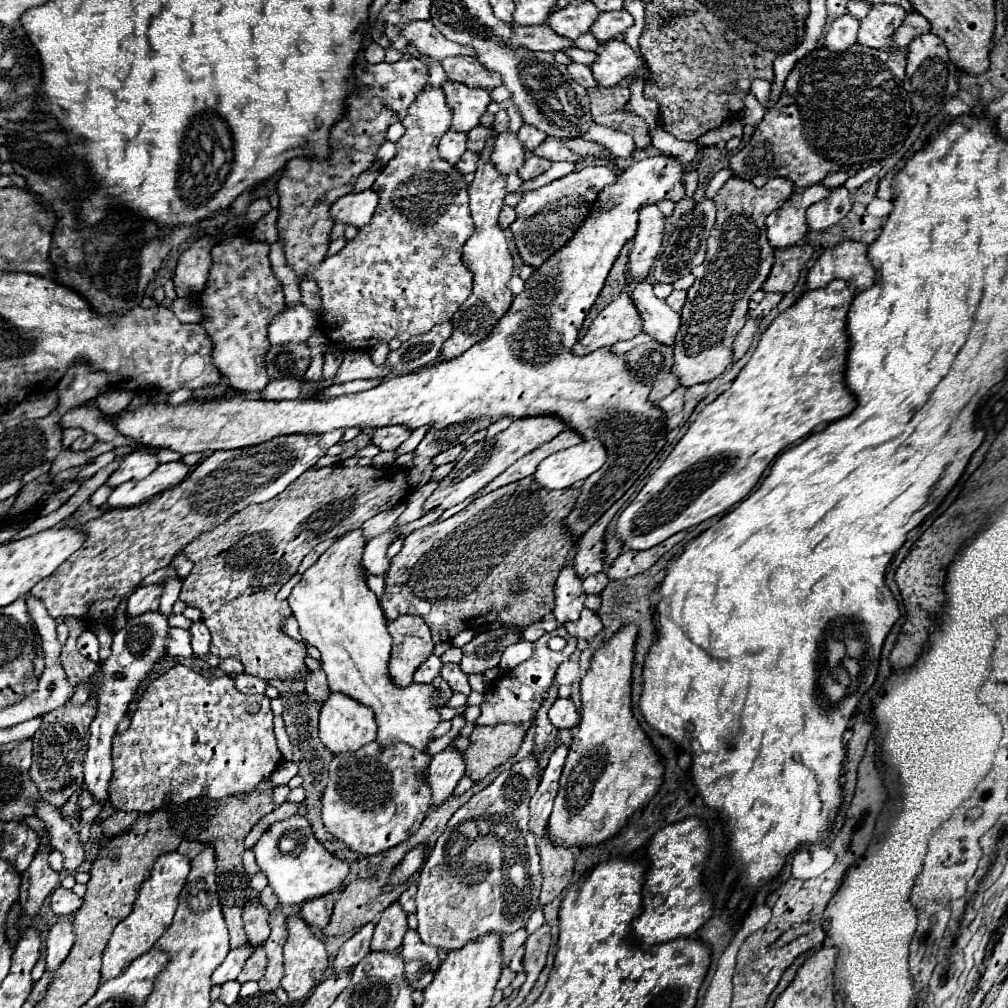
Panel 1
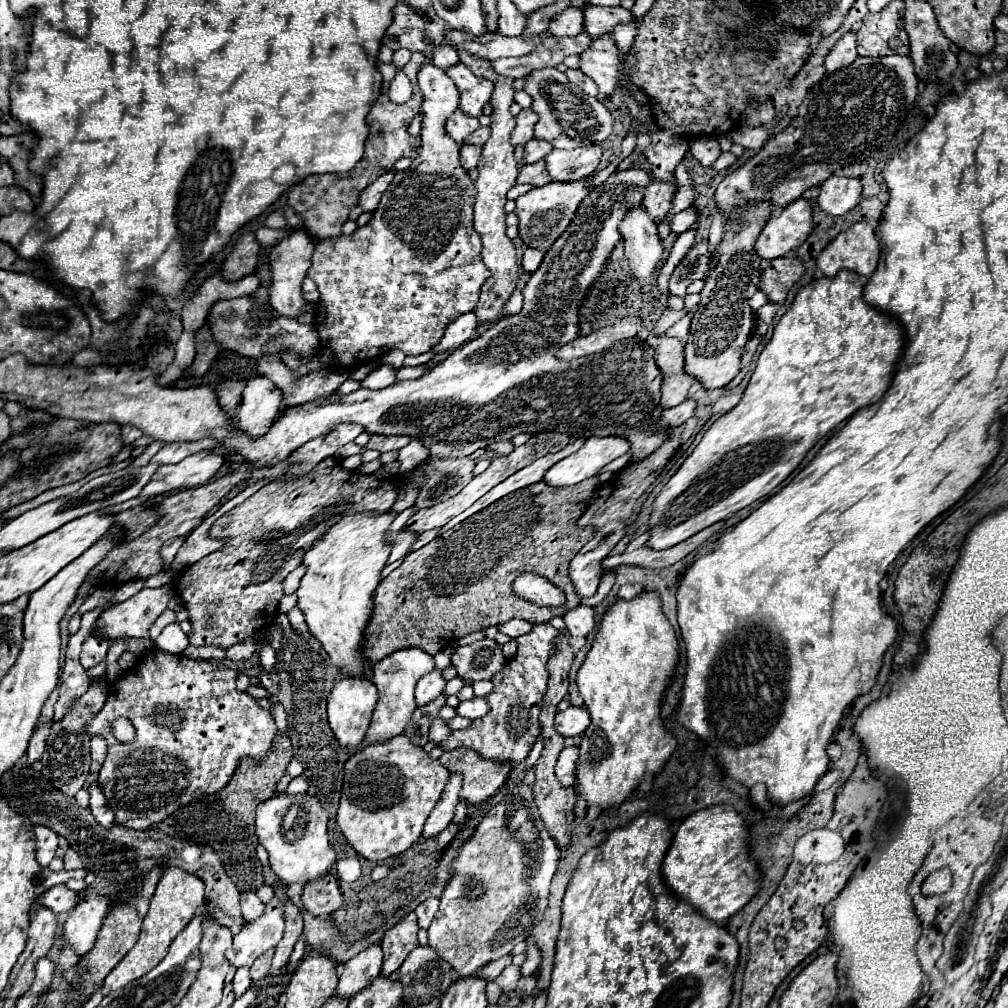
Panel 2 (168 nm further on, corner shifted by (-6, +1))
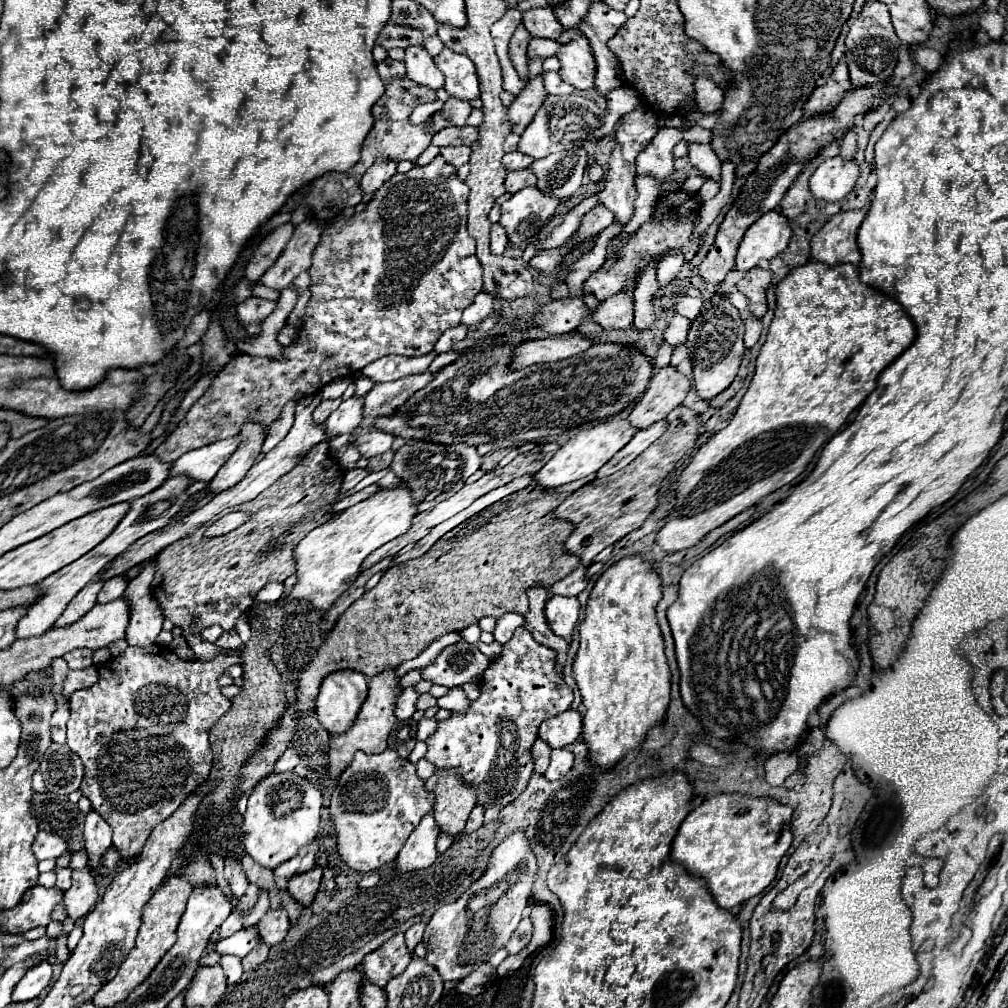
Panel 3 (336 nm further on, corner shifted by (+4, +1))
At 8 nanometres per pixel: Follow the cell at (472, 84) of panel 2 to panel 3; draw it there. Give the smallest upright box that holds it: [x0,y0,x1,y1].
[434,48,480,100]

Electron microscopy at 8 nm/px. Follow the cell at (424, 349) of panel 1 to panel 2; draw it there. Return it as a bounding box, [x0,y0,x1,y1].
[430,312,476,354]

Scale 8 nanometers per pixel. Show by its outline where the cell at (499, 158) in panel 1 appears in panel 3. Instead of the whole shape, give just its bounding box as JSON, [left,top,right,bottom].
[508,76,546,134]

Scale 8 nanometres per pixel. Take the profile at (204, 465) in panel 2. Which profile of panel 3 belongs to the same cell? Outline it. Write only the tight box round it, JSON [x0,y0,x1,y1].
[170,436,240,482]

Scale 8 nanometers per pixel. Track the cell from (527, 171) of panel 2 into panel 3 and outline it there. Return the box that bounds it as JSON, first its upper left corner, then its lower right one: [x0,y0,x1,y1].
[506,170,536,194]

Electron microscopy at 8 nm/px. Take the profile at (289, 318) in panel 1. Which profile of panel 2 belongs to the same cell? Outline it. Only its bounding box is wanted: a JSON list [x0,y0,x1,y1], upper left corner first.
[268,230,316,318]

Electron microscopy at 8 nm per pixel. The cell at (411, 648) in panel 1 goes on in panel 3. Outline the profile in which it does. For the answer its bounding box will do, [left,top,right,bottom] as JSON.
[328,668,402,778]

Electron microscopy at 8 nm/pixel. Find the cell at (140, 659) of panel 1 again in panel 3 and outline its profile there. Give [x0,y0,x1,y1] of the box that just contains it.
[84,812,112,870]

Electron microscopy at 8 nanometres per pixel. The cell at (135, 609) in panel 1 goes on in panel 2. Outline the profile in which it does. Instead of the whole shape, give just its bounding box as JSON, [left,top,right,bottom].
[98,588,172,640]

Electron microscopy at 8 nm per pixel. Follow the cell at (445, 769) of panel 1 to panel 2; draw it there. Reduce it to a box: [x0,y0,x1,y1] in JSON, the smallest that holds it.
[422,774,460,838]

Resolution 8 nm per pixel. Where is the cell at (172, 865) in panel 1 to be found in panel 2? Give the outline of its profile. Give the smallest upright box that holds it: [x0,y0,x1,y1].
[104,868,204,992]

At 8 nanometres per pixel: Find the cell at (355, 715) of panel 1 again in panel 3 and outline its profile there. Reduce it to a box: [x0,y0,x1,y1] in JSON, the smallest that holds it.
[316,670,368,734]

